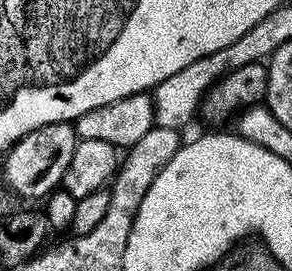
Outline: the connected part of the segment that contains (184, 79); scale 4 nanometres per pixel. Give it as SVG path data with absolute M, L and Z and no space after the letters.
M257 30L247 32L243 36L239 36L239 40L235 40L235 44L227 44L227 48L223 48L219 52L211 52L211 56L203 56L199 60L195 60L195 64L187 64L187 68L175 72L175 76L159 83L151 94L155 103L156 121L162 126L181 128L184 127L184 122L192 120L193 114L195 118L195 111L200 107L201 99L204 98L213 83L223 77L226 72L239 68L243 64L262 61L263 54L261 55L257 51L258 36Z

